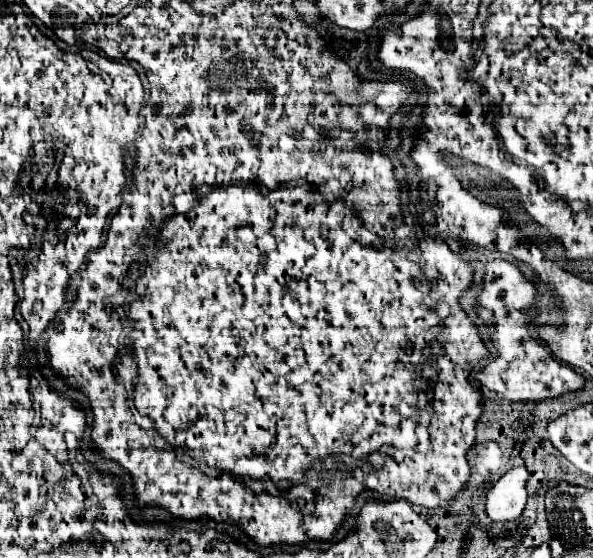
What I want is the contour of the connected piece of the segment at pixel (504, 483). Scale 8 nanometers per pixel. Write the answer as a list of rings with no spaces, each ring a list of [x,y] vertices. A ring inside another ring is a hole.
[[[509,469],[489,491],[485,513],[491,521],[511,521],[521,515],[527,503],[527,469]]]

